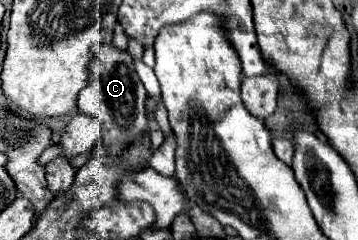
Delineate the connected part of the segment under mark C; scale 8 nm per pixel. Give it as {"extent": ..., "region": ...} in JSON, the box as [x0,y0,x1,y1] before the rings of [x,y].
{"extent":[77,44,147,154],"region":[[[109,44],[109,46],[101,46],[95,52],[89,66],[89,80],[87,86],[79,92],[77,106],[83,114],[89,114],[103,124],[101,138],[107,144],[107,152],[117,154],[117,150],[121,150],[125,142],[131,142],[133,138],[137,138],[137,134],[141,134],[141,130],[145,130],[147,126],[145,98],[147,92],[135,72],[131,54],[127,50]]]}

